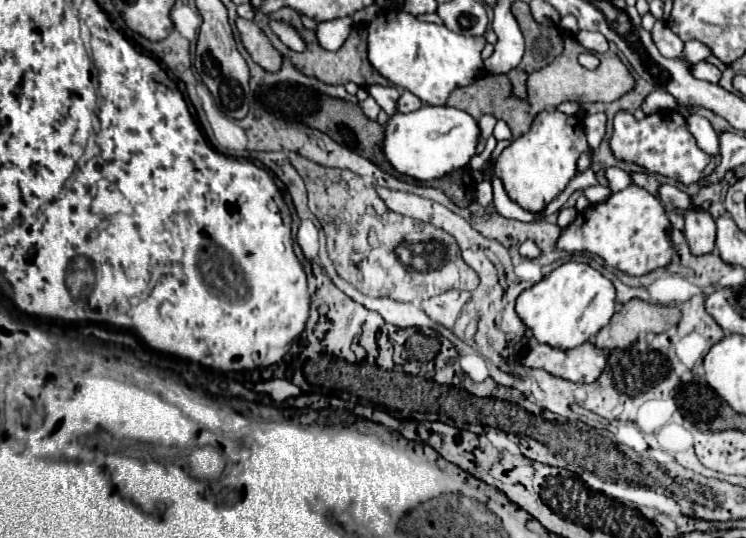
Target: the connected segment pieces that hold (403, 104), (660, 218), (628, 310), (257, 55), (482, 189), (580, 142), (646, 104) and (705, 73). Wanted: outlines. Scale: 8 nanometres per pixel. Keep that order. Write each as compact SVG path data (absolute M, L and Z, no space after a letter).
M404 90L404 92L400 94L398 102L396 102L396 110L398 110L398 112L414 112L414 110L418 110L420 106L422 106L422 102L418 100L418 96L414 96L414 94L408 92L408 90Z
M630 184L624 190L614 192L608 200L594 206L590 204L582 210L576 220L562 230L556 248L568 252L592 252L604 258L608 266L614 266L624 274L646 276L670 264L674 256L670 230L672 222L668 220L662 202L644 188Z
M630 300L620 306L612 320L594 336L594 344L602 350L628 348L640 334L666 332L680 320L676 306L648 304L644 300Z
M236 18L236 28L238 28L240 40L242 40L244 48L248 50L248 54L252 56L252 60L268 72L278 72L278 68L282 66L282 56L270 44L270 40L264 36L264 32L254 22L244 20L244 18Z
M489 181L479 183L475 190L475 200L483 207L490 206L493 200L492 186Z
M544 110L534 118L526 134L512 140L510 146L502 150L496 160L494 174L502 180L510 200L520 204L524 210L538 212L576 176L576 160L584 150L588 150L588 142L582 120L558 110Z
M654 90L650 92L644 102L642 102L642 112L644 114L654 114L654 112L664 112L664 110L680 110L686 118L690 116L690 110L686 108L680 108L678 102L668 94L668 92L662 92L662 90Z
M698 62L698 64L694 64L694 68L692 68L692 74L694 74L698 80L706 80L706 82L718 84L718 80L720 80L720 74L722 74L722 72L720 72L716 66L712 66L712 64Z

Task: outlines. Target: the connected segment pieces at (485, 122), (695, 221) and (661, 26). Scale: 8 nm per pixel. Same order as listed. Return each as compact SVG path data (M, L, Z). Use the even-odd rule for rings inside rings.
M482 116L478 120L478 128L480 128L480 138L478 138L478 145L476 147L476 153L480 154L480 150L486 145L486 140L488 136L492 134L492 128L496 124L496 118L494 116Z
M686 210L684 212L684 236L694 256L704 256L714 250L716 224L708 212Z
M664 22L654 24L652 36L654 36L654 42L656 42L662 56L668 56L668 58L682 56L682 46L684 46L682 40Z

